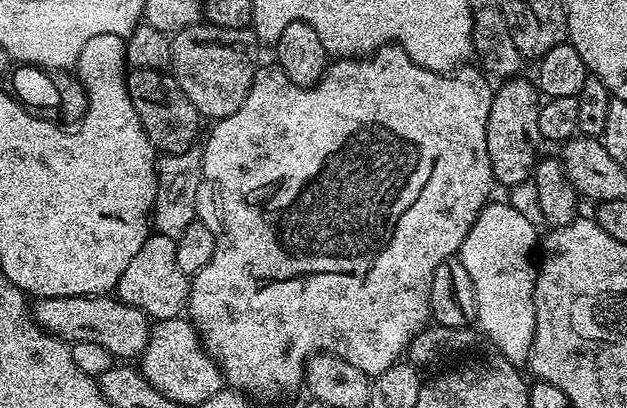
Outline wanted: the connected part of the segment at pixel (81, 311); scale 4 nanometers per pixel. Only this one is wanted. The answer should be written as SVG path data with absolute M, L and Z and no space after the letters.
M42 296L31 305L32 319L39 328L44 328L51 336L67 342L98 342L98 346L106 346L113 358L120 356L139 357L143 352L148 333L150 318L142 310L132 308L129 304L103 296Z

